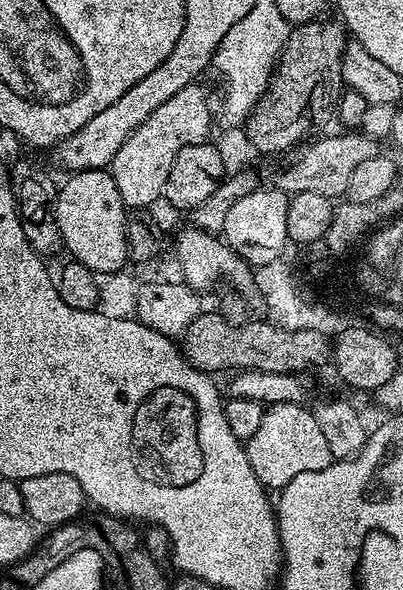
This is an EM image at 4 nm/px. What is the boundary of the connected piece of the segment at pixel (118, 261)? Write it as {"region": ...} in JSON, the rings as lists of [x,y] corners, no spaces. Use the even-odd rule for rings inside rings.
{"region":[[[87,169],[81,173],[71,174],[69,181],[54,197],[54,212],[63,248],[68,249],[67,256],[73,261],[90,267],[93,273],[118,272],[125,268],[124,261],[129,260],[128,240],[126,239],[126,222],[128,213],[122,203],[122,195],[118,195],[118,187],[114,183],[108,169]]]}

